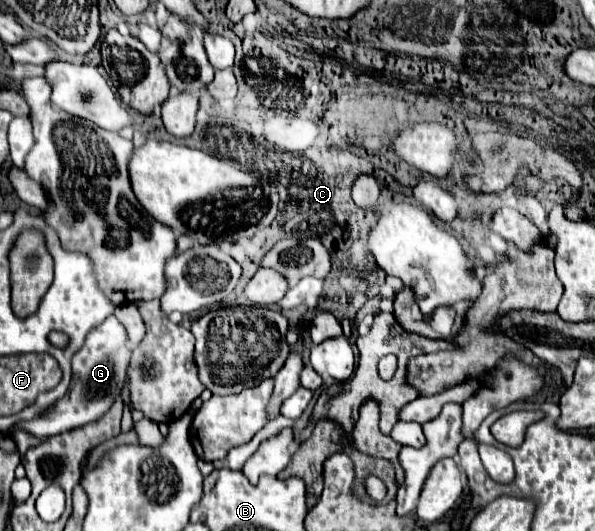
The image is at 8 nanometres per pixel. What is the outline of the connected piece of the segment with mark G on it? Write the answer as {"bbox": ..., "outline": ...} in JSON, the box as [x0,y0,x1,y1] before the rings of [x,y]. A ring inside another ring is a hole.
{"bbox":[19,316,131,436],"outline":[[[107,316],[97,328],[93,328],[87,334],[85,346],[73,356],[73,380],[69,394],[65,394],[65,398],[61,398],[55,406],[51,406],[45,416],[29,422],[19,422],[19,426],[35,436],[53,436],[65,430],[73,430],[75,426],[83,426],[87,422],[95,422],[97,418],[101,418],[101,414],[105,414],[105,410],[109,410],[113,398],[121,394],[129,354],[131,348],[127,346],[121,322],[117,322],[115,316]]]}

